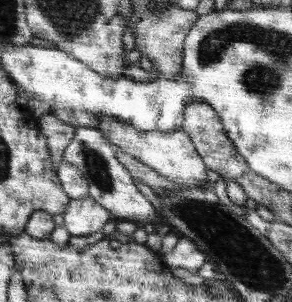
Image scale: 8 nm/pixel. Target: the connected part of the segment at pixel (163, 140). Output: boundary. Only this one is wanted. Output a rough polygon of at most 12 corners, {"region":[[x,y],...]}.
{"region":[[96,113],[106,141],[177,183],[210,186],[182,129],[141,131]]}

